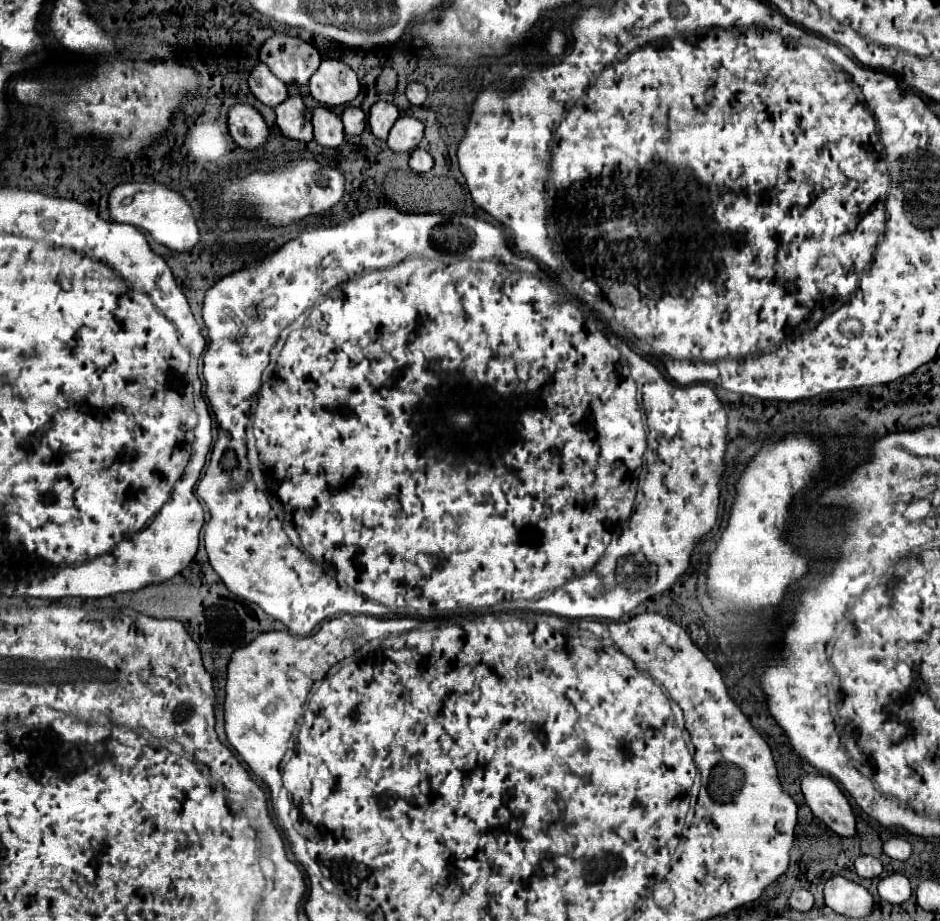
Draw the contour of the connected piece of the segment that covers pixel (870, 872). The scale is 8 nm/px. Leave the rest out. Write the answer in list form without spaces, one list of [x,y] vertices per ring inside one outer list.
[[[858,856],[856,858],[856,862],[854,862],[854,866],[856,866],[856,872],[858,872],[858,876],[862,876],[862,878],[876,878],[876,876],[880,876],[882,874],[882,862],[878,860],[878,858],[874,858],[874,856]]]

